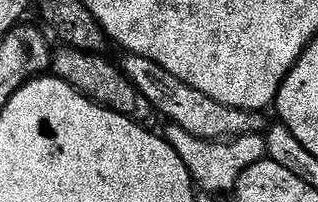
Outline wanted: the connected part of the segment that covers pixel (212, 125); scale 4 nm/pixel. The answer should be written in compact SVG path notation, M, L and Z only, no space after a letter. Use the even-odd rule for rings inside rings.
M129 54L123 62L125 75L151 100L153 109L162 119L168 120L172 125L191 132L191 136L211 138L214 140L228 140L238 138L240 134L256 134L264 131L267 122L264 122L260 113L252 110L236 110L230 106L219 104L219 100L211 100L211 96L199 92L199 88L191 88L191 84L183 84L179 76L171 76L167 68L159 68L155 60L147 60L138 54Z

